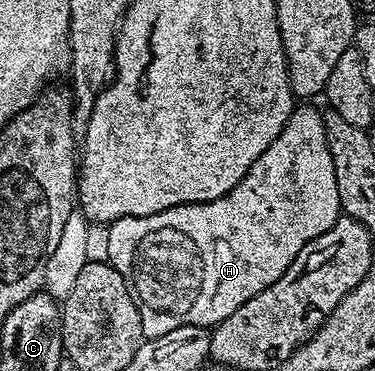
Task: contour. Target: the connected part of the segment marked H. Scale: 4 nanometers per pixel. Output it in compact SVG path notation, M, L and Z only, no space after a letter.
M300 103L293 108L290 119L286 119L286 127L278 135L278 139L274 139L274 143L270 143L270 147L266 147L266 151L262 151L262 155L258 155L258 159L254 159L254 167L250 167L250 171L246 171L242 183L238 183L238 187L234 187L226 195L213 201L170 207L166 211L145 217L119 217L117 221L113 221L107 226L110 235L110 255L107 262L117 269L122 275L122 279L126 279L128 294L134 299L134 303L142 315L142 331L145 338L164 335L176 327L186 327L187 325L216 326L222 319L234 315L234 311L238 311L238 307L242 307L242 303L254 299L254 295L266 291L266 287L274 284L288 270L290 263L294 263L294 259L306 247L306 243L310 243L315 237L334 227L334 223L342 215L338 199L338 179L334 179L334 159L330 155L330 147L326 143L325 114L319 113L312 105L315 104Z

